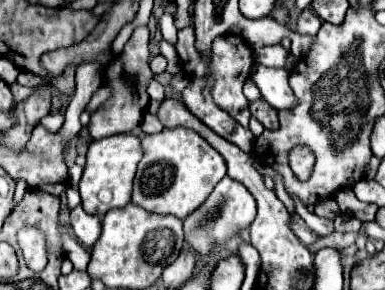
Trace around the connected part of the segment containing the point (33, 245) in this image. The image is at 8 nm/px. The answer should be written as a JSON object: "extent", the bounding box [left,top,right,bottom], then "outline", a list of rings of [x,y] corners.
{"extent":[17,228,47,272],"outline":[[[23,228],[17,232],[19,238],[19,246],[23,252],[23,258],[27,262],[27,266],[33,272],[39,272],[41,268],[45,268],[47,264],[47,240],[43,232],[35,232],[35,228],[27,228],[27,232],[23,232]]]}

